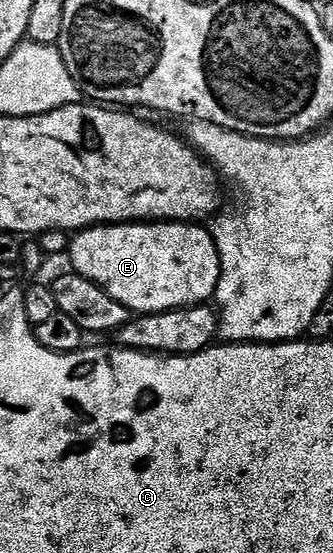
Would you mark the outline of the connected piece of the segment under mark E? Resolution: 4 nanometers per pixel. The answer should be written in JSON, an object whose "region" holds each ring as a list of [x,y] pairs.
{"region":[[[138,221],[87,227],[72,236],[67,259],[73,262],[72,270],[76,274],[98,283],[103,290],[111,293],[111,297],[115,297],[115,301],[119,301],[119,305],[127,305],[127,309],[137,315],[154,315],[209,303],[216,296],[221,280],[219,249],[213,240],[213,232],[208,226],[196,222]]]}

